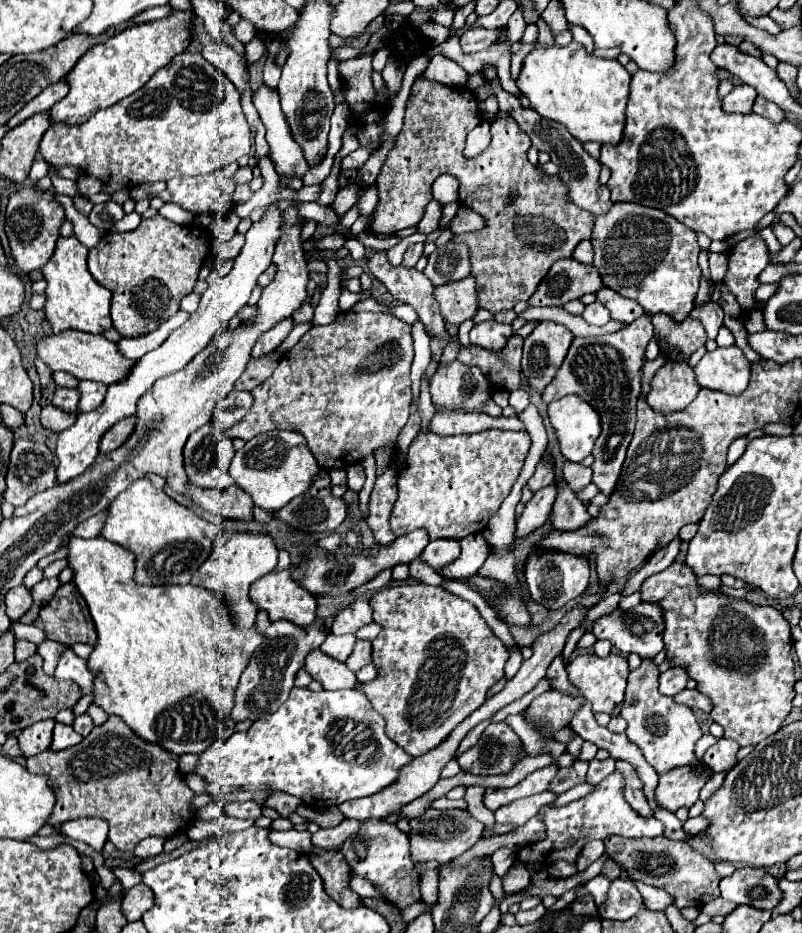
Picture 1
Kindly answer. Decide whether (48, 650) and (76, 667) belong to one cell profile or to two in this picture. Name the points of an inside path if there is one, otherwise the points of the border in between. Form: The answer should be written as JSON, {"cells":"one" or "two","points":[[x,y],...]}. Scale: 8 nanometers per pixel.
{"cells":"two","points":[[54,676],[55,669],[57,669],[57,665],[59,664],[59,657],[61,657],[61,653],[63,653],[63,651],[66,651],[69,648]]}

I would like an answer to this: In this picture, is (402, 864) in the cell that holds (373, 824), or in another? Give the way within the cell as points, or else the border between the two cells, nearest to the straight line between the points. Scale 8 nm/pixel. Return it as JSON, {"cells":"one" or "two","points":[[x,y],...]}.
{"cells":"one","points":[[392,843]]}

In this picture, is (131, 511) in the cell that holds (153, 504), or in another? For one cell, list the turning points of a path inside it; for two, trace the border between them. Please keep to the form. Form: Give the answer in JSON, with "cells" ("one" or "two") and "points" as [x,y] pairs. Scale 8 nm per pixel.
{"cells":"one","points":[[142,508]]}

